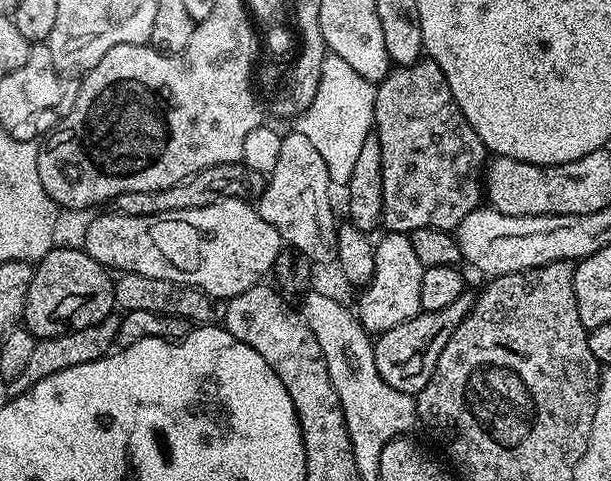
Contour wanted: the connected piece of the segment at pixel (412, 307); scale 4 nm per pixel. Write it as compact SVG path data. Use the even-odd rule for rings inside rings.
M386 232L383 235L382 239L377 239L374 248L374 275L370 277L370 281L359 293L363 294L359 296L358 306L356 305L356 317L367 332L391 330L396 328L396 324L404 324L408 320L412 320L417 314L423 313L420 304L420 280L424 267L420 264L416 251L412 248L410 235L397 232Z

